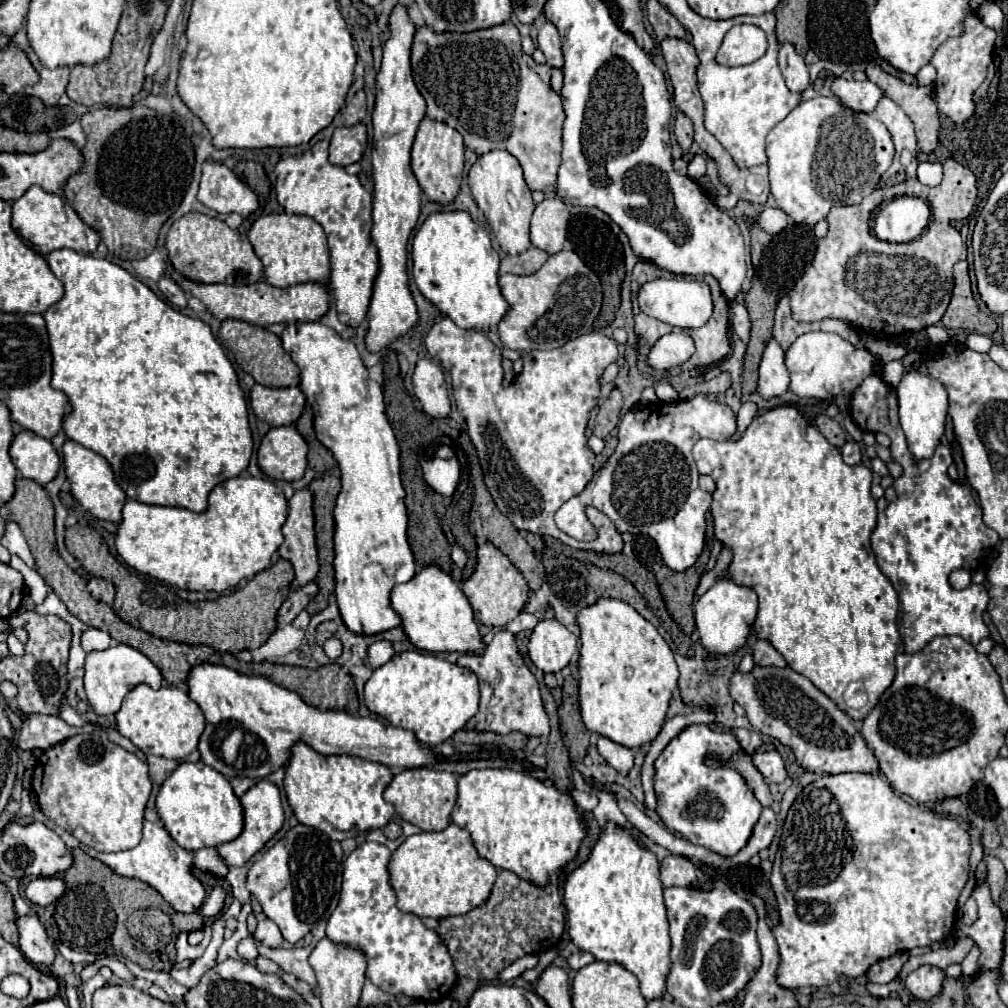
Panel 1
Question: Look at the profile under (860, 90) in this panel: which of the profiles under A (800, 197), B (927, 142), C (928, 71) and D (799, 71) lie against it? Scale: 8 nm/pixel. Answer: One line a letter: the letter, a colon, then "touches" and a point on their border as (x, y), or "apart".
A: touches (848, 107)
B: touches (876, 84)
C: apart
D: apart

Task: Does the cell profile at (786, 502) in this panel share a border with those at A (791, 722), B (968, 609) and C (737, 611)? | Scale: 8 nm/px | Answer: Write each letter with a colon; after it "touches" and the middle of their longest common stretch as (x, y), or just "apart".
A: touches (821, 691)
B: touches (887, 579)
C: touches (753, 591)

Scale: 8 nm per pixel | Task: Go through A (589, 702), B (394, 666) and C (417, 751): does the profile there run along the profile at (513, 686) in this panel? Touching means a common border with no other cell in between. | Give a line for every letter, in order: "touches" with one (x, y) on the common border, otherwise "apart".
A: apart
B: touches (478, 690)
C: apart

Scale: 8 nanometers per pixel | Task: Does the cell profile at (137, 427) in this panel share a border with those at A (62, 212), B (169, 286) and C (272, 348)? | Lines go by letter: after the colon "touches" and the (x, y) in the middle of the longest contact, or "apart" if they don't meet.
A: touches (71, 249)
B: touches (173, 306)
C: touches (222, 344)

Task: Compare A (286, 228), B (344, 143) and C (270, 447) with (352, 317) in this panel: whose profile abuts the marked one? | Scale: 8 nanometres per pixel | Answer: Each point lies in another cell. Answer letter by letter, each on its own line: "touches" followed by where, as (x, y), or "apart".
A: touches (323, 231)
B: touches (329, 160)
C: apart

